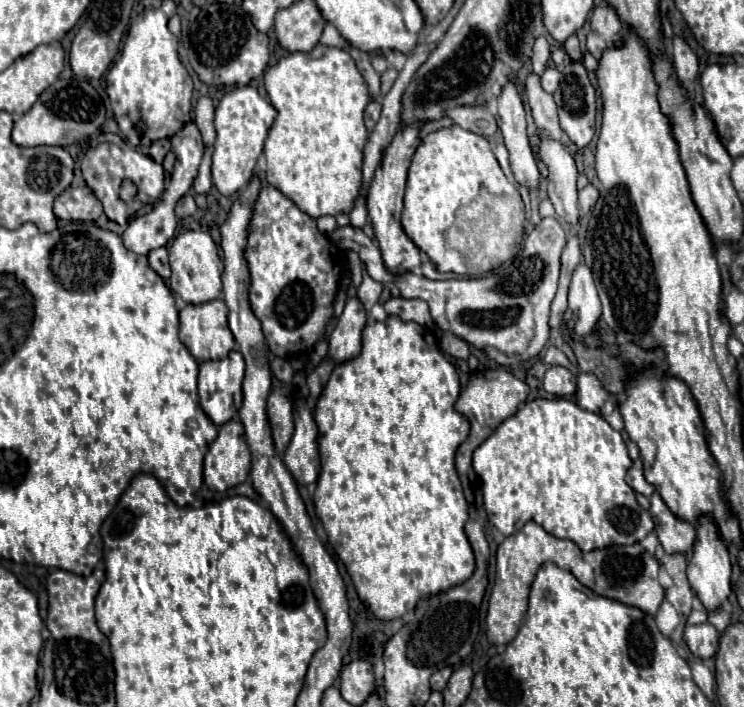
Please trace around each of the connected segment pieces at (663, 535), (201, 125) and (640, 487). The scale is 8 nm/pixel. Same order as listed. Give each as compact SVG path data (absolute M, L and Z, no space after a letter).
M658 492L650 496L650 516L654 520L654 530L668 554L688 554L696 542L696 528L688 522L678 520Z
M210 96L198 98L196 108L194 108L194 124L202 132L206 150L212 150L212 144L216 140L216 132L214 132L214 102Z
M638 458L638 460L634 460L634 464L632 464L632 468L628 470L628 476L626 476L626 482L636 490L636 492L640 492L640 494L644 494L646 498L654 492L654 488L650 486L650 484L646 484L646 478L644 478L644 474L642 474L642 460Z

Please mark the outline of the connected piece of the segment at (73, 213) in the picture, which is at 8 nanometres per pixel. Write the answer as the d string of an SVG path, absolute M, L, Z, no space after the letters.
M68 188L54 202L54 214L60 220L76 220L76 222L94 222L102 214L100 200L86 188Z

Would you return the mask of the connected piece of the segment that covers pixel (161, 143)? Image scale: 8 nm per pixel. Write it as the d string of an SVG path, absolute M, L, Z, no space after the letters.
M164 138L164 140L156 140L152 146L150 146L150 156L158 162L158 164L162 164L162 160L164 160L164 156L170 152L170 140L168 138Z

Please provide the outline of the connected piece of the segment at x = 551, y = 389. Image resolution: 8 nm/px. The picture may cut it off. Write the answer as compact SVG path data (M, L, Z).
M550 366L542 384L544 390L554 396L572 396L576 392L576 376L564 366Z

